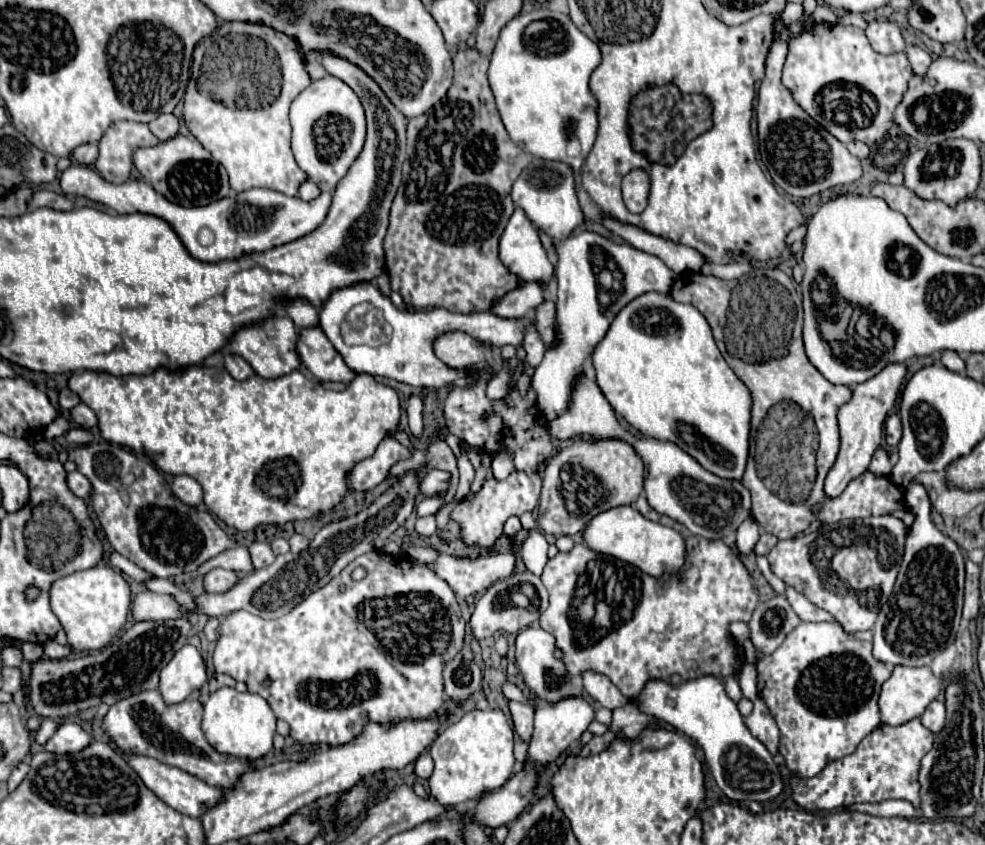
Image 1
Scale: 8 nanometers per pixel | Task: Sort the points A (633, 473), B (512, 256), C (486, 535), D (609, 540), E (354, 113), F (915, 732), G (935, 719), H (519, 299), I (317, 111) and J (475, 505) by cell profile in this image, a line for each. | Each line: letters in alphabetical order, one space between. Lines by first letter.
A
B
C J
D
E I
F
G
H

